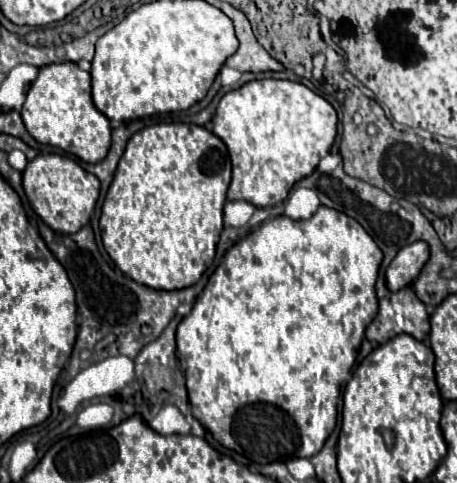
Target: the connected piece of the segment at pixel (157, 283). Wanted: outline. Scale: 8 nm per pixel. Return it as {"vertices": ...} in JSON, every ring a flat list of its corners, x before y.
{"vertices":[[173,122,153,124,129,138,117,174,101,210,101,238,111,260,135,282,157,290,177,290,201,278,215,256,215,246,223,230,223,204,231,182,231,160,227,146,213,132,197,124]]}

